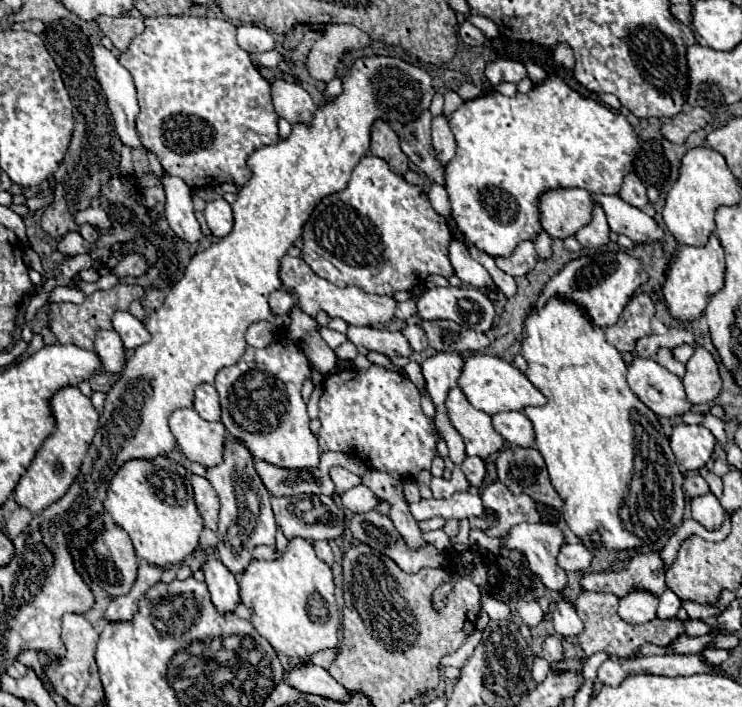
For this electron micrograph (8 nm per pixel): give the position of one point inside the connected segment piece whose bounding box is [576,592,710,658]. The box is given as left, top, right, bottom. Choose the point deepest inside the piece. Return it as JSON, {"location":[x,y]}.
{"location":[605,630]}

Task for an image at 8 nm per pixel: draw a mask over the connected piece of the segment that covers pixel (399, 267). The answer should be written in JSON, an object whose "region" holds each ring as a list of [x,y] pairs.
{"region":[[[364,156],[352,172],[346,190],[324,198],[312,212],[304,226],[304,262],[320,276],[336,286],[360,286],[370,294],[392,296],[422,284],[430,274],[450,278],[454,268],[448,258],[450,230],[440,224],[440,214],[434,212],[424,186],[412,186],[404,176],[394,174],[388,164],[378,156]]]}

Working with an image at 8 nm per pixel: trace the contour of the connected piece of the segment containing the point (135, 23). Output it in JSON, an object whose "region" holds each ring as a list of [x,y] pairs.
{"region":[[[100,16],[96,22],[120,52],[126,52],[132,38],[144,30],[142,18],[134,18],[134,16],[118,16],[118,18]]]}

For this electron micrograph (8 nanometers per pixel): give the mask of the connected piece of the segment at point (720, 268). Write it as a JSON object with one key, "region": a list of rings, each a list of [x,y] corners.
{"region":[[[712,234],[708,244],[702,248],[694,246],[682,246],[676,254],[676,262],[670,264],[670,270],[666,272],[666,282],[662,286],[662,294],[666,300],[666,306],[670,310],[670,316],[674,320],[690,322],[704,314],[704,308],[708,300],[722,290],[724,286],[724,250],[720,246],[720,240]]]}

